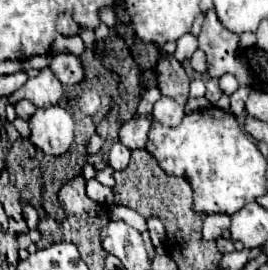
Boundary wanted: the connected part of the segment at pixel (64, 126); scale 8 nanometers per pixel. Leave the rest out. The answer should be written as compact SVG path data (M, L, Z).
M59 104L49 108L37 108L27 120L31 128L29 140L45 154L61 156L73 142L73 116Z

